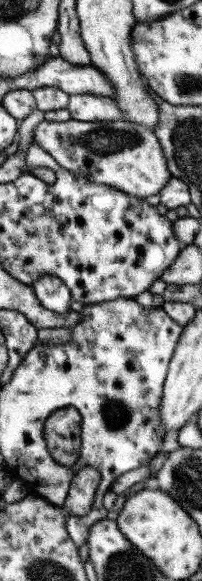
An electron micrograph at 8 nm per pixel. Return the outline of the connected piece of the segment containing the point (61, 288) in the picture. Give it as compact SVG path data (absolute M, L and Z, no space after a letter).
M44 274L32 284L31 288L40 306L47 311L59 315L71 311L69 305L72 298L69 289L58 278Z

